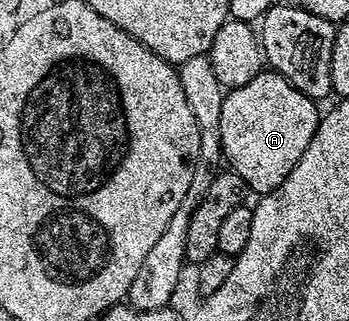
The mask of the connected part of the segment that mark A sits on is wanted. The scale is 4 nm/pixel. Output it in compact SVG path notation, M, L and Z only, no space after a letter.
M263 71L251 83L224 94L220 116L224 160L243 179L246 190L264 195L291 175L317 130L317 107L316 100L296 90L287 78L274 71Z

